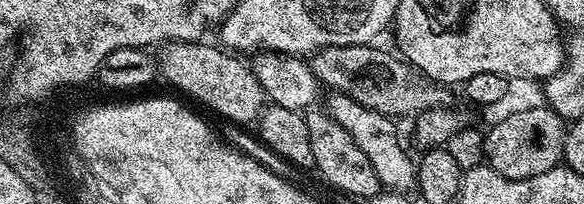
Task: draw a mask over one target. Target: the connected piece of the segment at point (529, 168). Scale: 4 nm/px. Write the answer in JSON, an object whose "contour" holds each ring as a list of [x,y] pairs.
{"contour":[[[520,108],[504,116],[484,137],[484,158],[487,167],[498,170],[511,180],[534,178],[546,174],[546,170],[557,167],[564,158],[565,117],[559,116],[553,108]]]}

